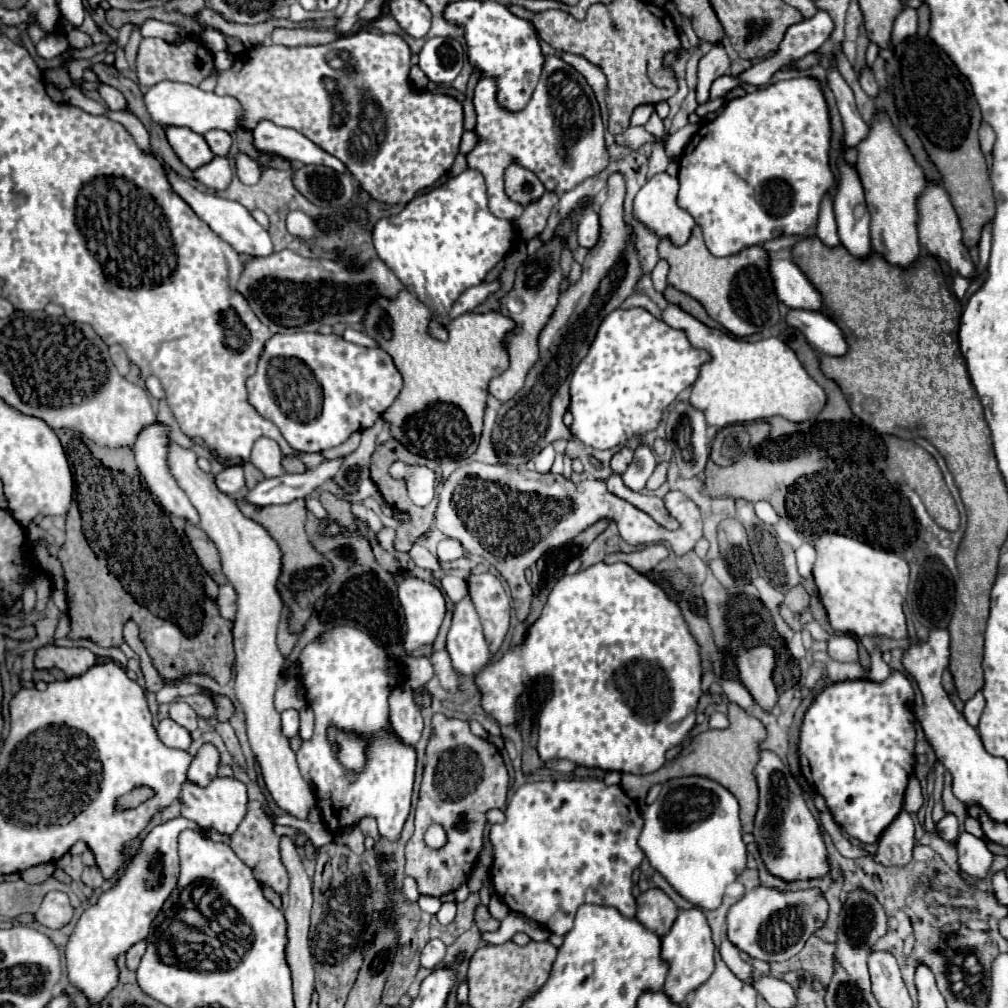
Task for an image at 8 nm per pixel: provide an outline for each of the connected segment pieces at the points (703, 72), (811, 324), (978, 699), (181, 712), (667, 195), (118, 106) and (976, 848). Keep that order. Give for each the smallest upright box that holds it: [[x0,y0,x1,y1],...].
[[697,43,731,103],[785,309,849,357],[963,691,985,727],[169,701,197,731],[633,173,695,245],[99,85,127,111],[955,831,995,881]]

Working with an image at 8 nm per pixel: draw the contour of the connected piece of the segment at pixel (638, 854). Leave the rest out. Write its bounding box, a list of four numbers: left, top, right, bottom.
[489,779,679,937]

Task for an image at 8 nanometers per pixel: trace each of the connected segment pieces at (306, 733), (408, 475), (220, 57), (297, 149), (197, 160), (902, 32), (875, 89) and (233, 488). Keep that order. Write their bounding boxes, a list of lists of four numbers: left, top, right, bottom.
[[299,707,313,741],[389,461,437,503],[215,51,233,71],[251,119,347,173],[165,125,213,171],[891,7,917,45],[861,69,879,99],[215,463,245,493]]

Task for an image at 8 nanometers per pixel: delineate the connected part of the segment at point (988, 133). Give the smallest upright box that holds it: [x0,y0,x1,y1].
[979,123,995,155]

